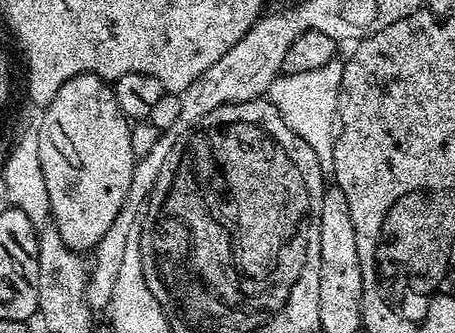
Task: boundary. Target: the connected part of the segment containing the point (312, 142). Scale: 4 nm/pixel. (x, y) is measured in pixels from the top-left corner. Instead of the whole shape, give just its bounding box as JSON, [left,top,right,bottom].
[268,60,342,167]

